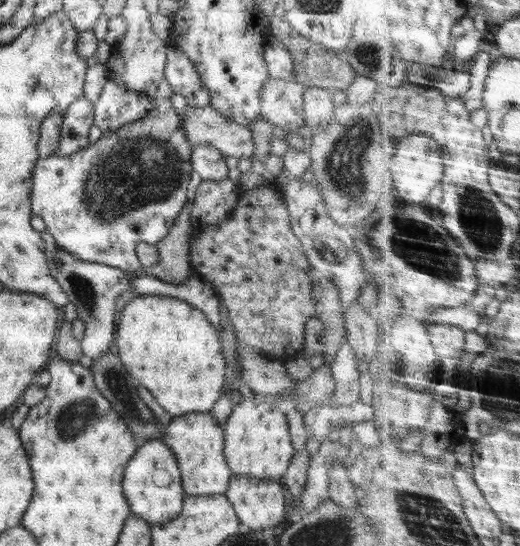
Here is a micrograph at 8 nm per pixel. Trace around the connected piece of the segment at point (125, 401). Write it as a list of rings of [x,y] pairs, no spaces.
[[[111,348],[107,352],[103,352],[99,358],[92,361],[90,368],[98,391],[110,401],[114,411],[119,411],[120,418],[127,422],[127,428],[131,428],[138,448],[151,439],[161,439],[163,431],[160,424],[156,421],[152,412],[143,404],[143,400],[139,398],[136,389],[137,382],[127,371],[127,368],[123,366],[123,362],[121,362],[115,350]]]

